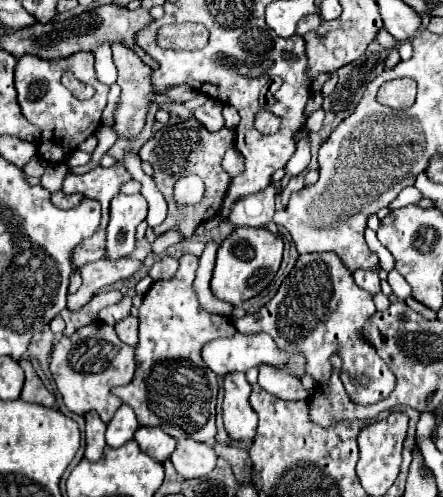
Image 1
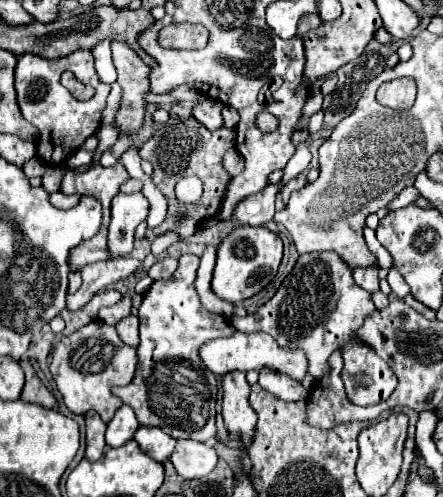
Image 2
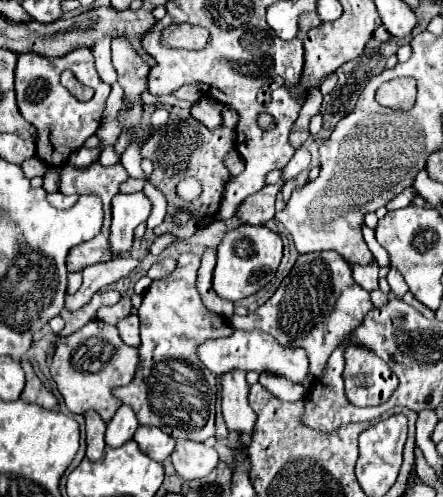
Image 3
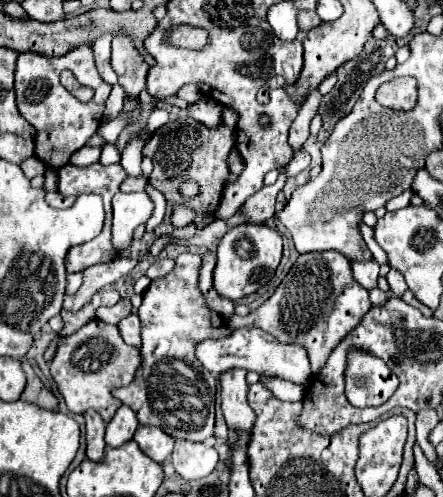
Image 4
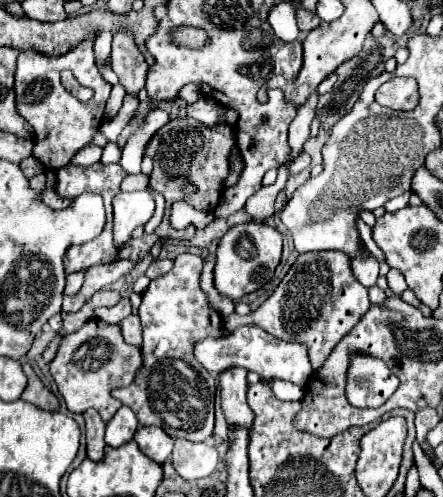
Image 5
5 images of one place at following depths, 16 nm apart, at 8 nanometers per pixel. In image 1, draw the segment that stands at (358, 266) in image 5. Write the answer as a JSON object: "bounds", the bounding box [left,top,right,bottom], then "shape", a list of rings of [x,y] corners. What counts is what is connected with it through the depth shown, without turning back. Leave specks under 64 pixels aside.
{"bounds":[352,270,382,296],"shape":[[[360,270],[360,272],[354,272],[352,276],[354,276],[354,282],[356,282],[362,290],[370,292],[372,296],[378,294],[378,292],[382,292],[382,290],[380,290],[380,278],[378,278],[376,272],[364,272],[364,270]]]}

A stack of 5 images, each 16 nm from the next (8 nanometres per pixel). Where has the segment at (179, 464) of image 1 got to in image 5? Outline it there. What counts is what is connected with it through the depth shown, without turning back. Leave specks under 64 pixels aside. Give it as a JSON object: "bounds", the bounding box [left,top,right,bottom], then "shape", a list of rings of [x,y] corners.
{"bounds":[172,440,218,480],"shape":[[[176,440],[172,452],[172,464],[184,480],[198,480],[214,472],[218,464],[218,452],[212,444],[196,444],[190,440]]]}

